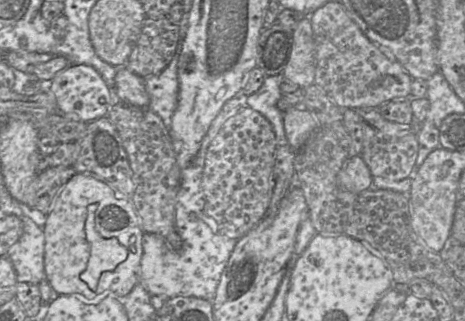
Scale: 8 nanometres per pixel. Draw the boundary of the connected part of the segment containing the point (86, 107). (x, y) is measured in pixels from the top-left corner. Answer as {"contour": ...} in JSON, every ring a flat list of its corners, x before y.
{"contour":[[70,64,52,79,48,90,54,94,62,114,87,123,107,116,115,102,113,89,93,66,87,64]]}

